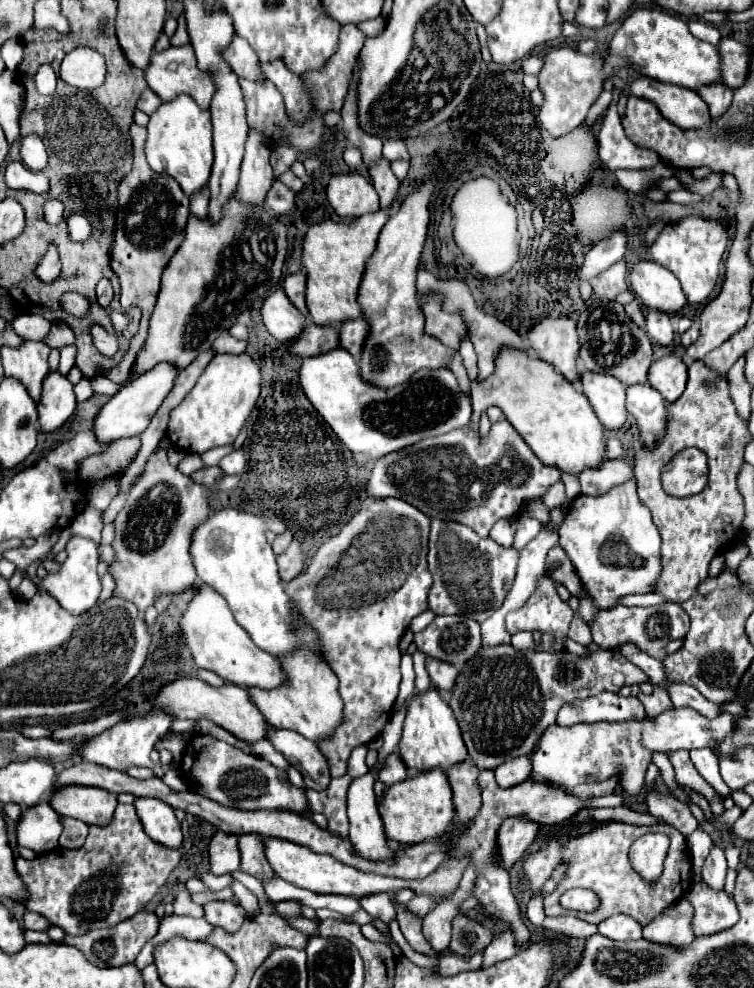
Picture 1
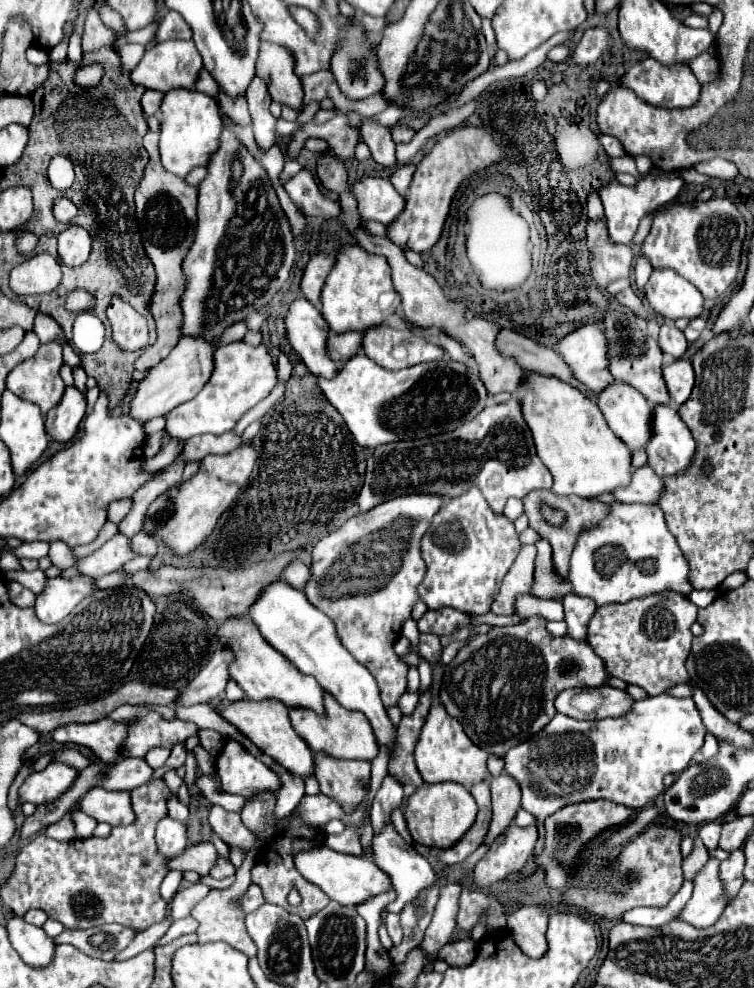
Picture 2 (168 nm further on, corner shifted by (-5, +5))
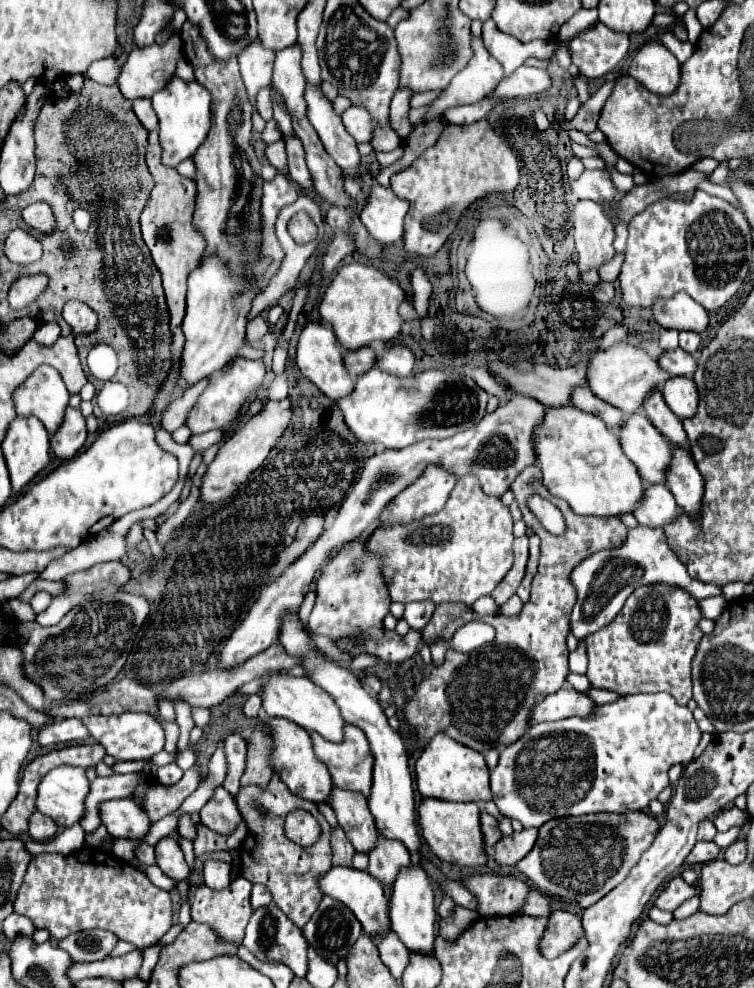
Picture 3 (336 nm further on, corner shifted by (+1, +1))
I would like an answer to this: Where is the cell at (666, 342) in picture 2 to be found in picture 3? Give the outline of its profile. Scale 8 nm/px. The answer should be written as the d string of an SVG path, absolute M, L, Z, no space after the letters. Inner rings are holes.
M671 349L671 351L663 351L657 359L659 367L663 371L667 371L669 375L693 375L695 371L695 359L691 353L683 351L683 349Z

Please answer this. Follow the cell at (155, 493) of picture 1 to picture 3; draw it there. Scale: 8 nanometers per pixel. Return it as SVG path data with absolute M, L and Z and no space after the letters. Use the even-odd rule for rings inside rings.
M283 399L279 403L269 403L269 407L263 413L255 415L243 427L239 427L235 431L235 435L229 437L221 445L221 449L217 451L213 463L207 465L207 473L203 475L201 487L199 487L199 501L205 503L205 505L227 501L239 489L239 485L245 483L247 477L257 467L261 467L261 463L269 455L271 447L279 441L281 433L289 427L289 423L291 423L291 409L289 409L289 401Z

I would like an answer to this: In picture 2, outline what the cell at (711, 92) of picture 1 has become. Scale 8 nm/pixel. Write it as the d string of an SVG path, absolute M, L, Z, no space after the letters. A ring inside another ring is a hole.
M703 51L701 55L697 55L697 59L693 59L693 63L687 63L687 65L691 67L699 83L709 83L719 73L719 63L713 55L709 55L709 51Z

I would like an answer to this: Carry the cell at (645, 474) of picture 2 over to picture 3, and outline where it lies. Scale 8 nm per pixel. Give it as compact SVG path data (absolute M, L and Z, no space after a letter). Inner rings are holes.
M649 483L643 491L639 507L633 509L633 517L647 527L663 527L679 515L675 497L663 483Z

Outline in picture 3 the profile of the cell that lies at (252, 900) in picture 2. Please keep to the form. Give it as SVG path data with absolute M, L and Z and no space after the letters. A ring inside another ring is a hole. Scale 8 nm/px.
M253 885L253 891L251 891L251 907L253 909L259 909L259 907L265 907L269 903L271 903L271 893L267 891L267 887Z

